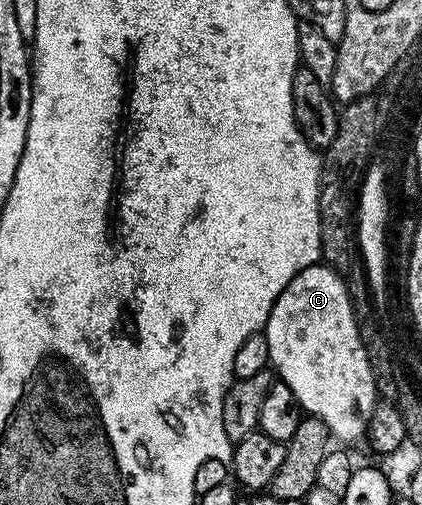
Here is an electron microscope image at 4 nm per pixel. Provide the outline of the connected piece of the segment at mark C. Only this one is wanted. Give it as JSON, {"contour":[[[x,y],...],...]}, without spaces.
{"contour":[[[314,265],[312,267],[300,268],[295,278],[281,290],[279,297],[274,299],[271,313],[267,316],[263,324],[263,334],[267,341],[267,349],[269,350],[269,362],[272,370],[275,372],[276,378],[280,382],[286,383],[291,389],[291,393],[295,393],[302,412],[306,416],[321,419],[334,440],[342,439],[345,443],[353,443],[356,439],[364,440],[366,438],[369,430],[369,417],[373,414],[373,408],[379,402],[379,392],[377,390],[377,378],[373,376],[373,370],[371,369],[369,358],[365,352],[365,346],[361,340],[361,331],[357,328],[357,318],[353,312],[353,303],[349,300],[349,289],[346,280],[342,276],[340,279],[333,271],[336,270],[329,265]]]}

